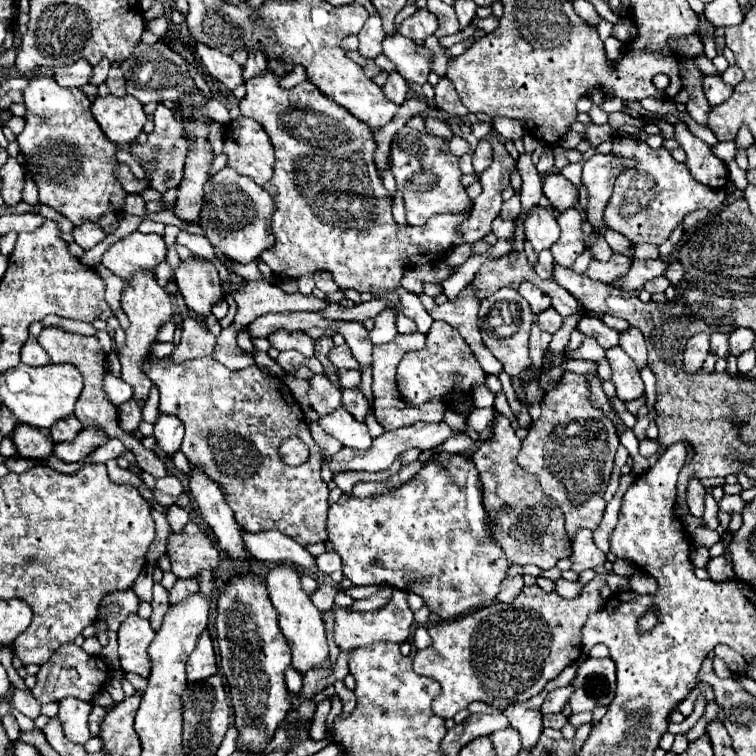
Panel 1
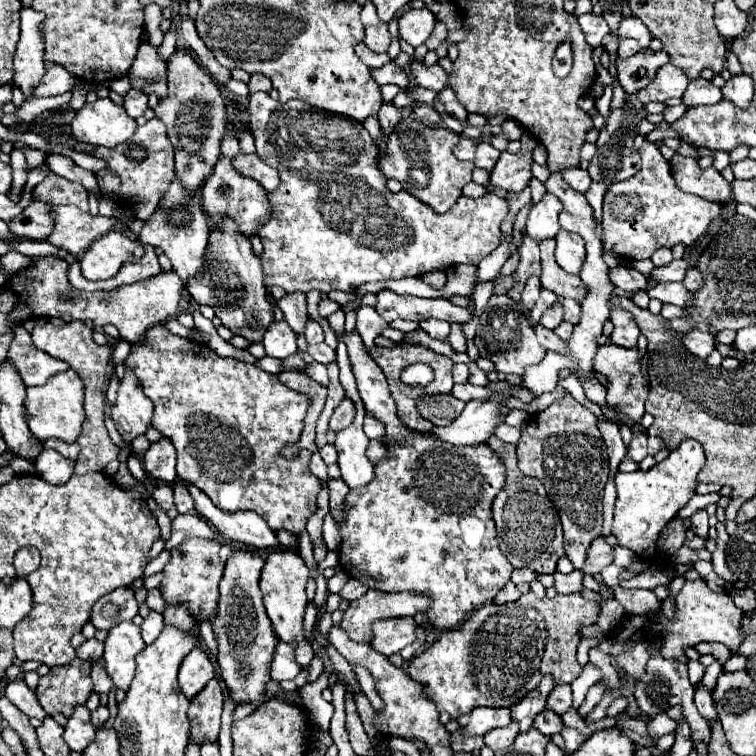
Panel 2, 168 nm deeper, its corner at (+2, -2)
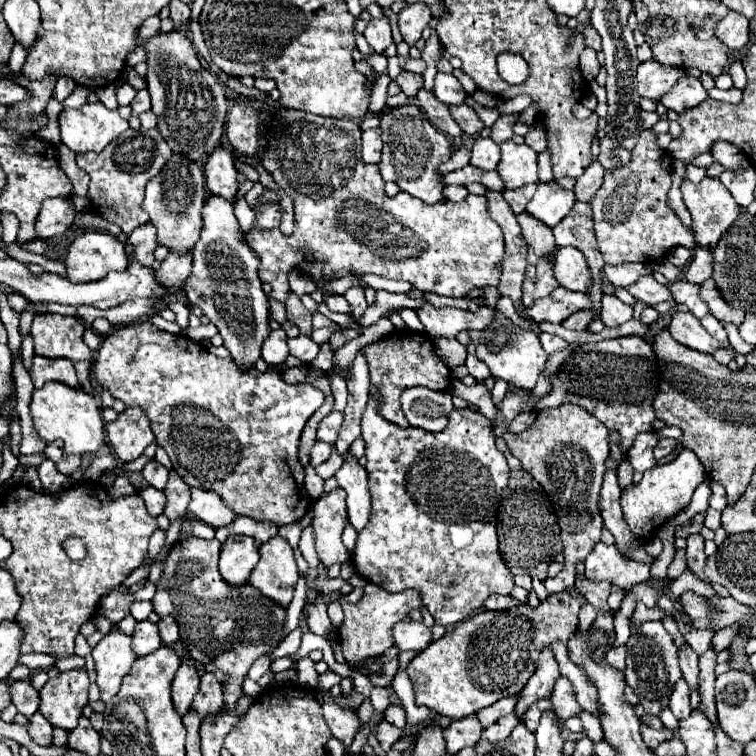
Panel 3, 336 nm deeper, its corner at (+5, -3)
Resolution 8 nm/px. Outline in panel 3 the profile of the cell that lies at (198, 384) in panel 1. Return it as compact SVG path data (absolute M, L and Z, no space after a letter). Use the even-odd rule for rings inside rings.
M143 321L129 323L127 327L117 327L111 333L107 333L103 343L101 343L101 347L99 347L99 351L97 351L93 373L95 373L95 379L99 381L99 385L103 389L107 389L113 395L113 399L123 401L127 407L141 407L147 413L147 419L151 423L151 429L153 429L157 445L167 451L167 455L171 457L173 469L177 471L177 475L189 487L201 487L201 489L217 491L221 495L221 499L225 501L225 505L229 509L233 509L237 515L247 515L247 517L253 517L253 519L267 519L267 521L273 521L279 527L295 523L295 521L299 521L307 513L311 497L303 489L303 477L305 475L303 475L303 465L297 459L297 449L299 449L299 437L301 437L301 431L303 431L307 419L325 401L323 391L319 391L317 387L313 387L309 383L289 385L289 383L285 383L281 379L281 375L275 369L269 369L267 373L259 373L255 367L251 367L251 371L239 371L239 367L235 365L235 361L231 357L219 359L219 357L211 355L205 347L201 347L197 341L193 341L189 337L183 337L183 335L171 335L167 331L161 331L155 325L151 325L149 321L145 321L145 323Z

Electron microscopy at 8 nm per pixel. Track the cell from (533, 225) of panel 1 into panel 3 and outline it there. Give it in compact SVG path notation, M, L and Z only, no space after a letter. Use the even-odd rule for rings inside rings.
M555 181L537 183L537 191L533 199L527 203L527 213L535 219L543 221L545 225L557 225L575 205L575 193L569 189L559 187Z

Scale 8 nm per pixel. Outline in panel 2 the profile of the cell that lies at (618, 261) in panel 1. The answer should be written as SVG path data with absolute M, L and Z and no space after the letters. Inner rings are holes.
M618 264L618 266L610 268L608 274L610 274L610 282L616 288L624 290L624 292L638 292L638 290L646 290L648 288L646 276L640 274L638 270L634 270L634 268Z

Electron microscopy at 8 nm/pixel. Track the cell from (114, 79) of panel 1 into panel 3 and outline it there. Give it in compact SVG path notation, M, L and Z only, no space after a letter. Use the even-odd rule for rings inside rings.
M139 91L137 93L137 97L133 99L133 103L131 103L131 107L133 107L133 115L141 115L141 113L145 113L145 111L149 111L151 109L151 99L149 99L149 91Z

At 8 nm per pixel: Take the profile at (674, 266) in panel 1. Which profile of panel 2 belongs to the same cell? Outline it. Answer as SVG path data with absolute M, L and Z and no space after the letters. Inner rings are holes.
M690 268L686 272L686 278L682 280L682 284L688 288L688 290L700 290L702 288L702 274L696 270L696 268Z

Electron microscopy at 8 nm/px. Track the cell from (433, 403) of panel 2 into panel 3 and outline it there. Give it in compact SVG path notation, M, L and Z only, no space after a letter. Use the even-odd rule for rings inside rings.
M415 387L403 391L401 409L411 427L419 427L429 433L439 433L447 425L447 417L453 411L453 403L447 391Z

